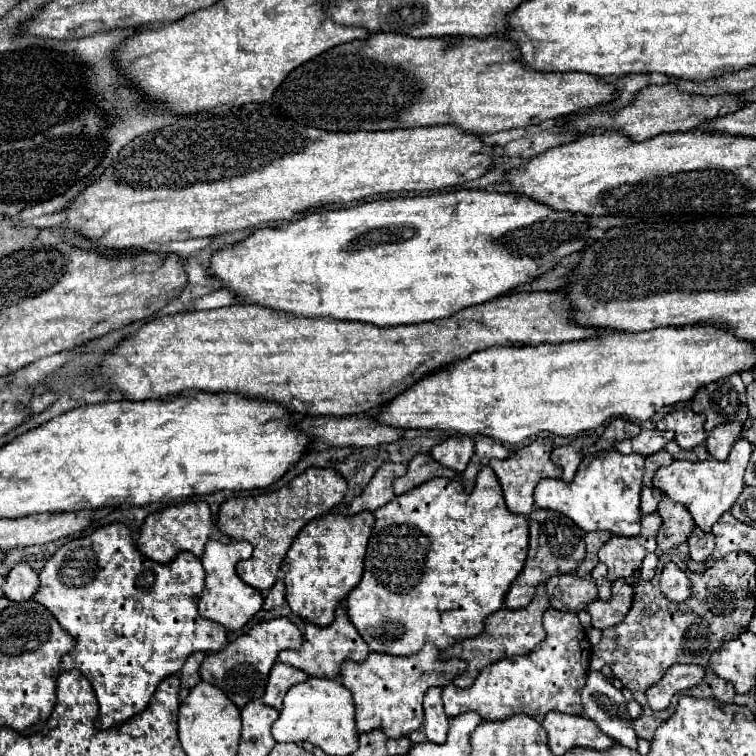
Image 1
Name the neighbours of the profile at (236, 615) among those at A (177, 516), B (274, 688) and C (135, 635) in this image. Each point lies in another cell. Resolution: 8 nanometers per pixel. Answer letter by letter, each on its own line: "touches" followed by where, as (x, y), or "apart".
A: touches (214, 540)
B: apart
C: touches (199, 598)

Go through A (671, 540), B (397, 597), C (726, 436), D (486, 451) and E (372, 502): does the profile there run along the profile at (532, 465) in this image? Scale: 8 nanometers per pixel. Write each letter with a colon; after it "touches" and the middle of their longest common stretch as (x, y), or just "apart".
A: apart
B: touches (503, 494)
C: apart
D: touches (503, 458)
E: apart

